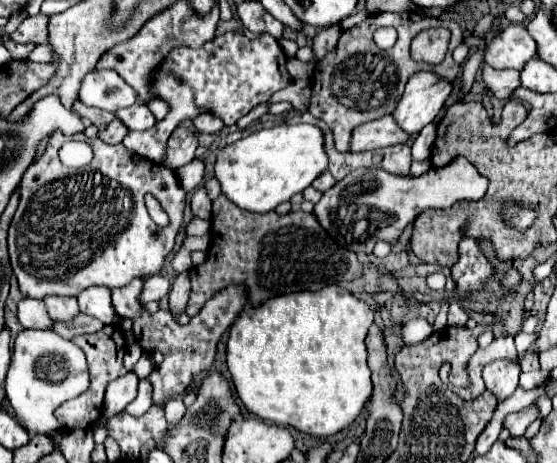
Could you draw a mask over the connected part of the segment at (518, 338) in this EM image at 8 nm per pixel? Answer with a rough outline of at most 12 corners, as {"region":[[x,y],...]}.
{"region":[[519,332],[515,345],[519,356],[524,356],[537,334]]}

